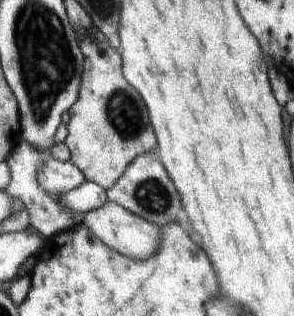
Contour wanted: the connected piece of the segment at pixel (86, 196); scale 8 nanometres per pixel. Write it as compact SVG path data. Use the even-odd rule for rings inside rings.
M86 181L82 186L69 193L59 194L56 201L71 211L87 213L102 208L109 201L109 198L101 186Z

